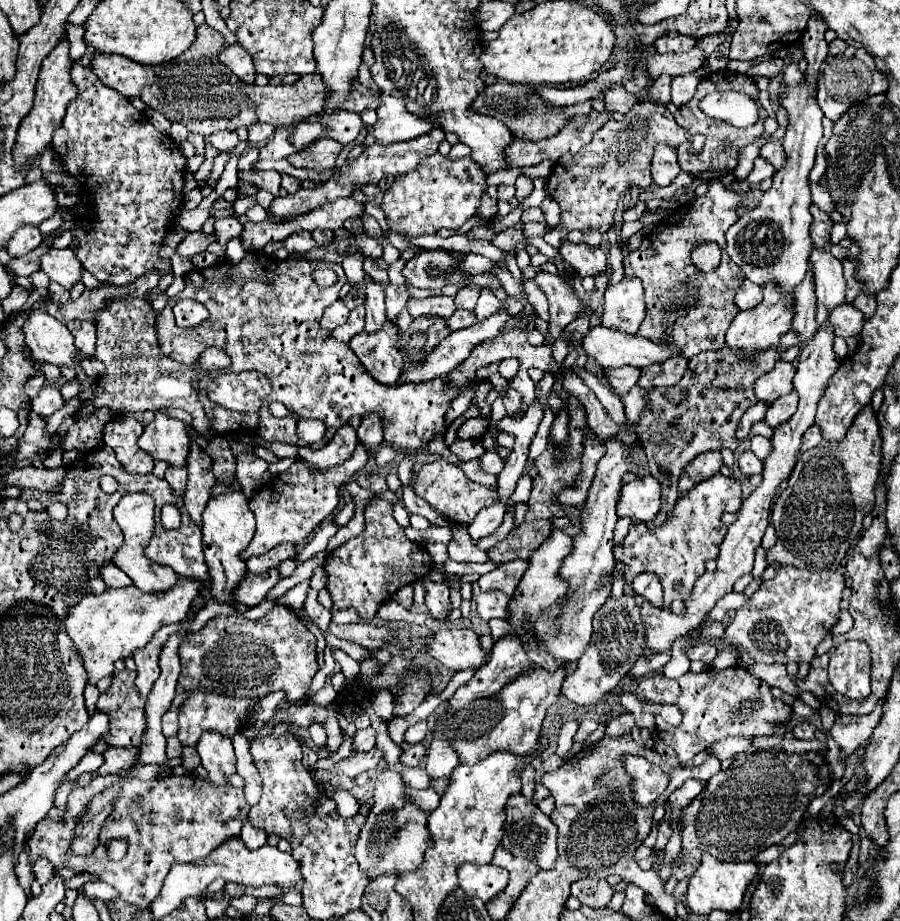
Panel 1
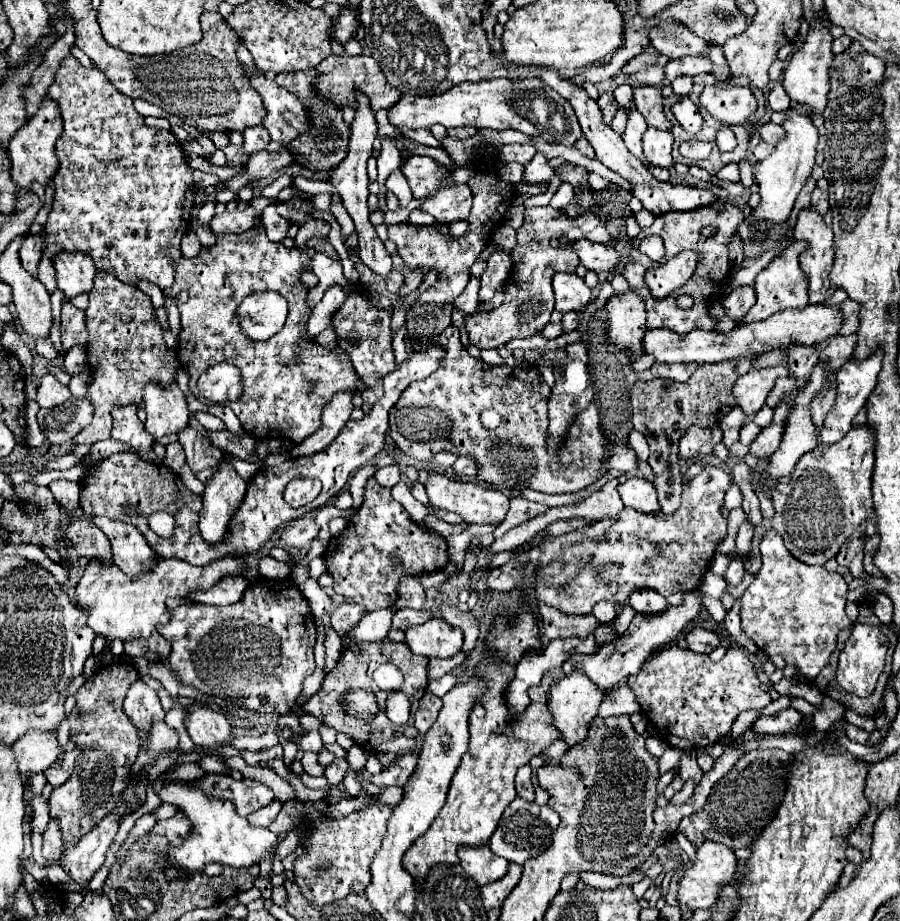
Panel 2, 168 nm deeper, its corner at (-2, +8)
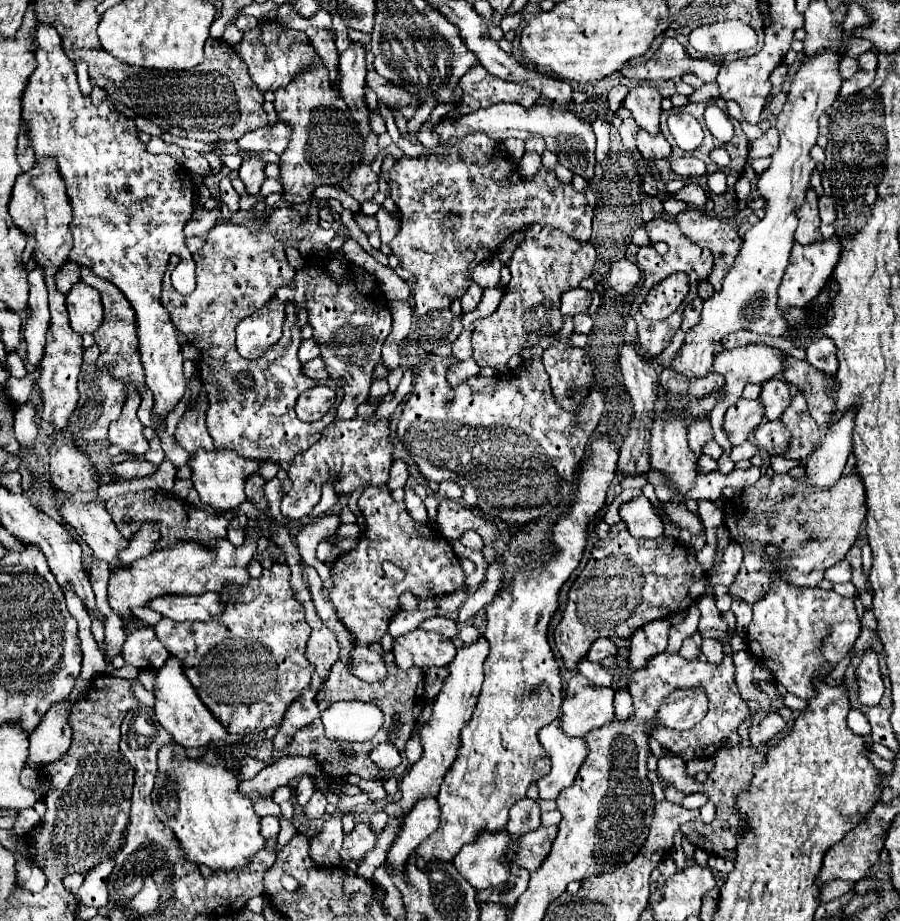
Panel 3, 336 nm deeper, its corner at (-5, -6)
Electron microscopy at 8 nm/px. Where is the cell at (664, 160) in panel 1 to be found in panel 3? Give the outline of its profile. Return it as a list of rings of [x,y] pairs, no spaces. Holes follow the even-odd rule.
[[[639,130],[637,148],[643,154],[643,158],[647,158],[647,160],[661,160],[661,158],[669,158],[671,156],[671,146],[663,138],[663,134],[651,136],[645,130]]]

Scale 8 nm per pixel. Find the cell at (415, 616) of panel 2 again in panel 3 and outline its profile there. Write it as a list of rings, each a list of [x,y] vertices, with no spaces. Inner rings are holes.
[[[435,616],[435,618],[423,620],[419,624],[419,628],[425,630],[425,632],[437,632],[437,634],[441,634],[445,638],[457,636],[457,624],[451,618],[445,618],[445,616]]]

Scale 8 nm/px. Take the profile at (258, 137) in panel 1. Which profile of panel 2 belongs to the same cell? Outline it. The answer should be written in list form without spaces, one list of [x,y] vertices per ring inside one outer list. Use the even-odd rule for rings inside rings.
[[[260,126],[246,128],[246,130],[242,132],[242,136],[244,136],[242,154],[246,154],[246,156],[252,156],[252,154],[256,154],[256,152],[268,148],[270,136],[268,136],[268,132],[266,132],[264,128],[260,128]]]

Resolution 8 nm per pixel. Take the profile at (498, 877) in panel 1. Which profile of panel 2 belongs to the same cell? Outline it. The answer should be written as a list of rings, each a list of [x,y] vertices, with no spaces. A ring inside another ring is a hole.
[[[484,844],[480,848],[460,848],[458,852],[462,868],[480,884],[488,884],[494,880],[500,880],[508,872],[508,860],[496,856],[490,852],[490,848]]]

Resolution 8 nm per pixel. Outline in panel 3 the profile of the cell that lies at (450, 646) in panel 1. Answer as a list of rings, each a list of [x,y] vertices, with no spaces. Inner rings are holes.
[[[417,628],[405,636],[395,638],[393,654],[401,670],[409,670],[413,666],[427,670],[431,666],[449,666],[457,654],[457,648],[449,638]]]

